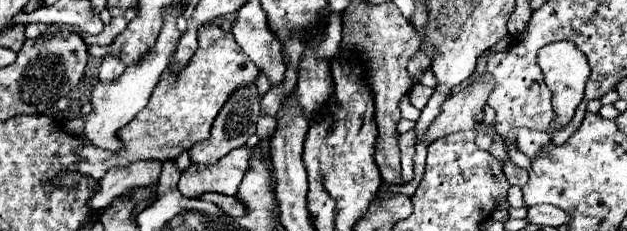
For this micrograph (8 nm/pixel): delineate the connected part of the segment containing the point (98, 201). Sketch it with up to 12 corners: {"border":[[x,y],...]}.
{"border":[[163,163],[113,167],[89,205],[99,211],[115,197],[157,185]]}

